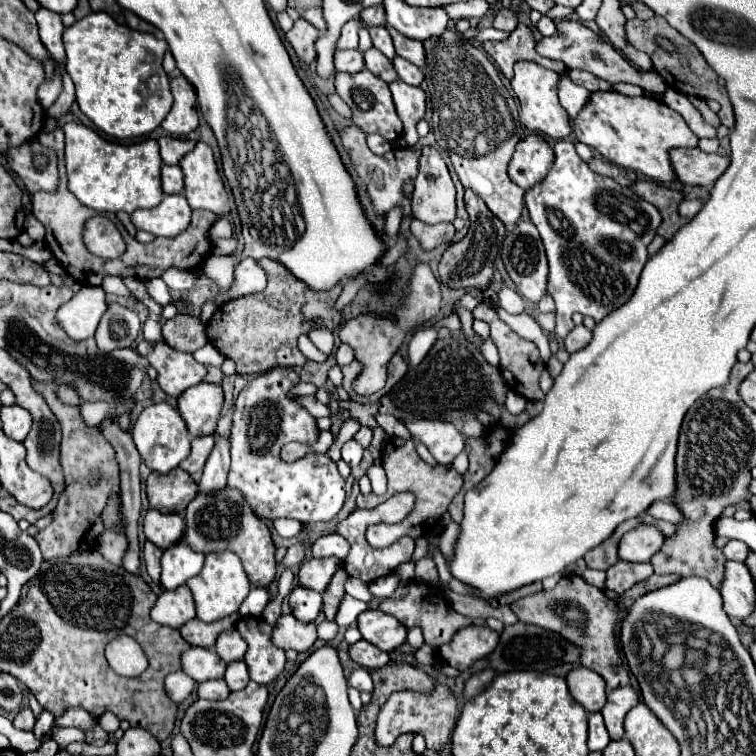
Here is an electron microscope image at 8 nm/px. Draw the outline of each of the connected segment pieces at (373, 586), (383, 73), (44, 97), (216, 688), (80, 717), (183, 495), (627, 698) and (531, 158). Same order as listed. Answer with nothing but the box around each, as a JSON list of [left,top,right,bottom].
[[369,572,401,598],[363,48,397,84],[37,70,61,110],[197,680,231,700],[55,708,95,730],[147,468,195,514],[601,686,639,740],[509,134,553,190]]

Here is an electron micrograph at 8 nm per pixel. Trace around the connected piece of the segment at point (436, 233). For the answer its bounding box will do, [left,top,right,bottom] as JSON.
[411,218,455,250]

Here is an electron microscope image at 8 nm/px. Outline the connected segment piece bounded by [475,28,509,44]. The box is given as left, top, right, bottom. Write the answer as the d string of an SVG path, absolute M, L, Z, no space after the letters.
M485 28L485 30L481 30L477 36L475 36L475 40L479 42L479 44L483 44L485 40L505 40L509 34L505 34L505 32L501 32L501 30L493 30L493 28Z

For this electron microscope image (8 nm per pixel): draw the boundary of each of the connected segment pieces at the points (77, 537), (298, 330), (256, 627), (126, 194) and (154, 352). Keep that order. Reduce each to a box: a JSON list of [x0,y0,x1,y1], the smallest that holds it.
[[33,382,119,560],[207,258,343,374],[237,618,285,684],[63,122,161,214],[137,339,207,398]]

